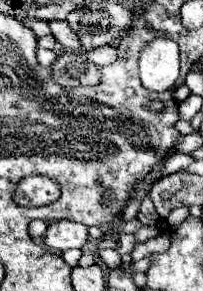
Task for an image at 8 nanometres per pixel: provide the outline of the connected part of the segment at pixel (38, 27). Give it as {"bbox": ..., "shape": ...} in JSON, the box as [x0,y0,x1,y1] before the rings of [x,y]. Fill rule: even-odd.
{"bbox":[23,18,51,38],"shape":[[[23,18],[24,25],[27,25],[27,27],[31,28],[39,38],[43,38],[43,36],[47,36],[47,34],[51,34],[49,32],[49,24],[47,22],[41,22],[41,20],[36,19],[28,19]]]}

